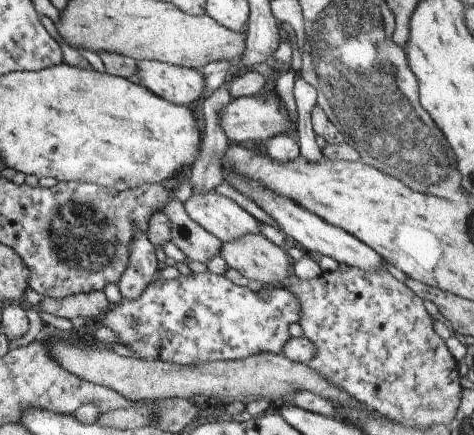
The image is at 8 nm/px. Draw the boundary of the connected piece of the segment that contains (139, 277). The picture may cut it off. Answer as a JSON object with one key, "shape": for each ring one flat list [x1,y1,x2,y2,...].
{"shape":[[134,230,132,240,128,244,128,262,126,270,120,274,116,288,122,298,136,300,144,288,157,276,160,264,154,255,153,245,144,232]]}

